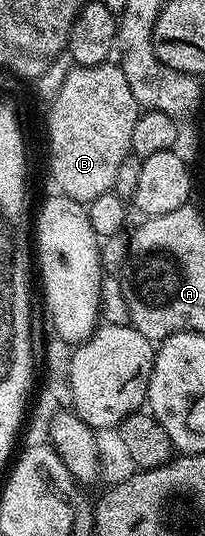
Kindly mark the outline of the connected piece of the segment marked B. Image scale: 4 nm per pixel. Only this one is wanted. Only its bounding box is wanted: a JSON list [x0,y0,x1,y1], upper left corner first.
[45,65,139,204]

